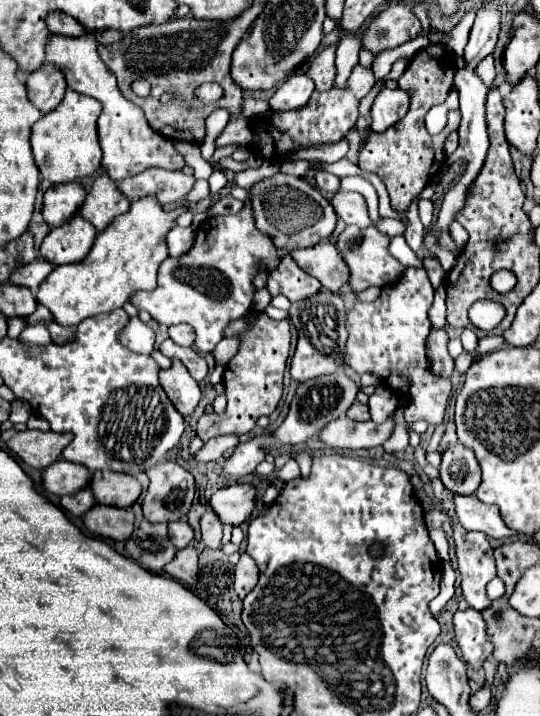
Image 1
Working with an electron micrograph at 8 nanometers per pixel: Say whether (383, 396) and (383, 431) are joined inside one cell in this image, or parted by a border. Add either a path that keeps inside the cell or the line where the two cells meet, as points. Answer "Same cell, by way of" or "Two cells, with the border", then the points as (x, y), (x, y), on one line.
Two cells, with the border (370, 420), (373, 420), (375, 423), (381, 424), (387, 420), (387, 417), (389, 417), (391, 413), (395, 412)

